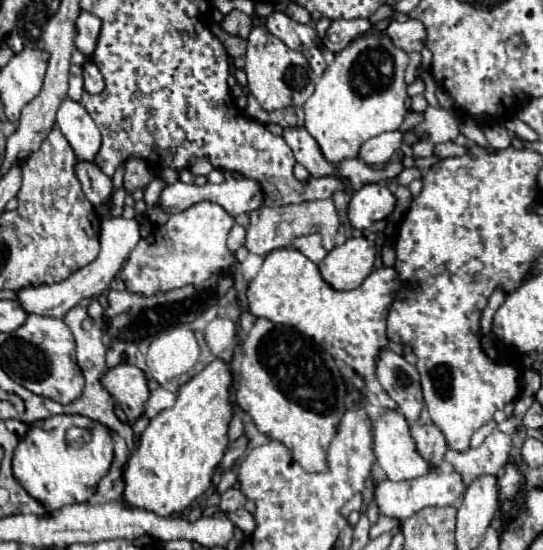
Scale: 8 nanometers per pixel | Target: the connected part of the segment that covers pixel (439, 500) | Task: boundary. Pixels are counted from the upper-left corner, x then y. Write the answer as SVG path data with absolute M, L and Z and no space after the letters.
M445 462L441 466L441 472L429 472L427 476L421 476L421 478L413 478L413 480L405 480L405 482L381 480L375 486L373 498L375 498L375 504L377 504L381 516L397 518L403 522L427 506L453 506L453 508L457 508L457 504L461 504L463 492L465 492L465 486L461 482L461 476L457 476L453 472L451 464Z

